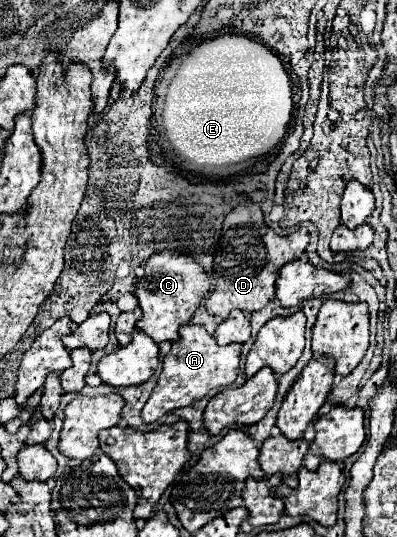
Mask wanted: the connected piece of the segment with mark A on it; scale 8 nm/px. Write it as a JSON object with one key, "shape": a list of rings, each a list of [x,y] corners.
{"shape":[[[182,325],[180,339],[172,343],[172,351],[164,357],[158,383],[142,409],[142,421],[152,423],[172,409],[192,405],[212,389],[222,389],[234,383],[240,363],[240,343],[218,345],[202,325]]]}

